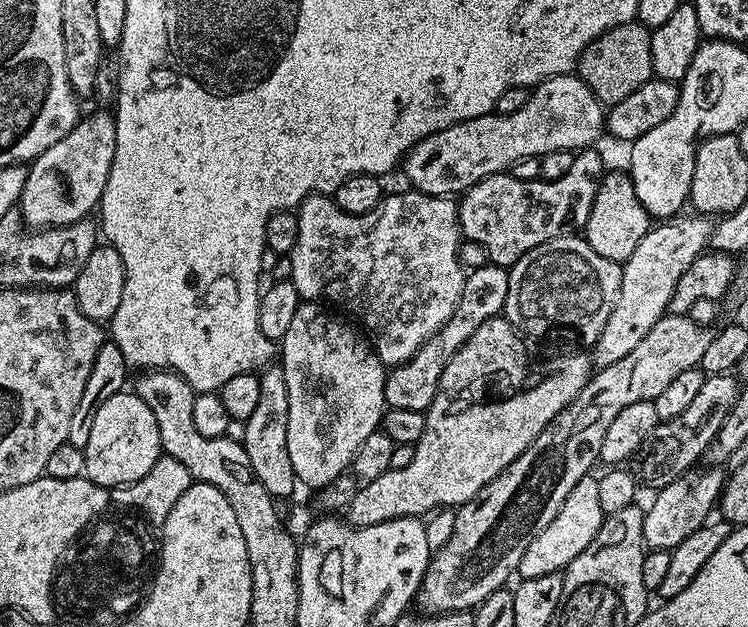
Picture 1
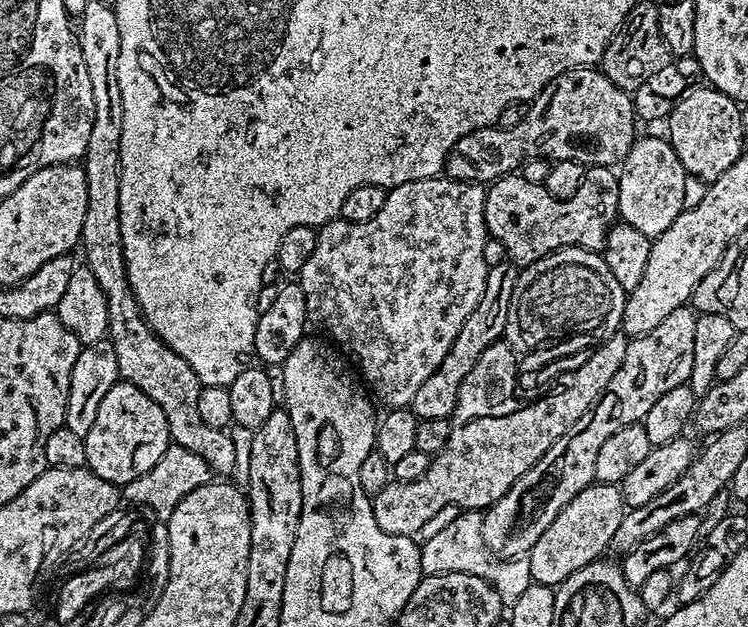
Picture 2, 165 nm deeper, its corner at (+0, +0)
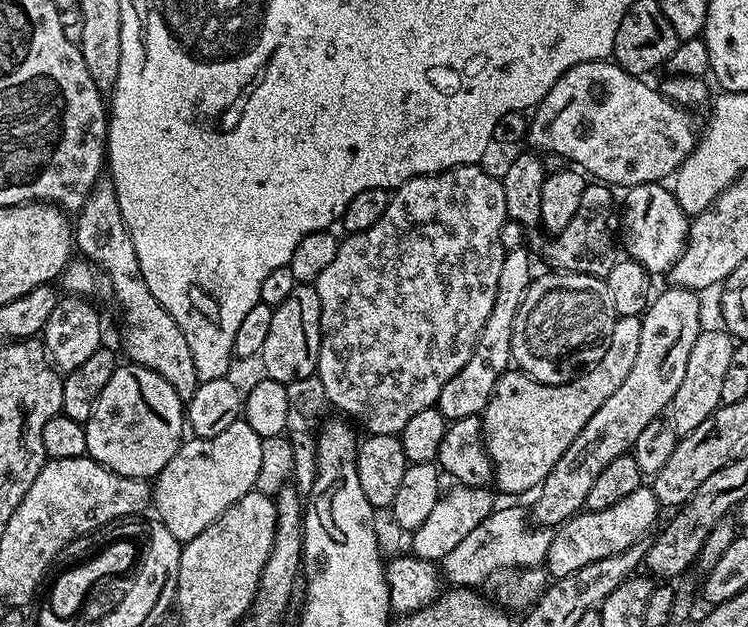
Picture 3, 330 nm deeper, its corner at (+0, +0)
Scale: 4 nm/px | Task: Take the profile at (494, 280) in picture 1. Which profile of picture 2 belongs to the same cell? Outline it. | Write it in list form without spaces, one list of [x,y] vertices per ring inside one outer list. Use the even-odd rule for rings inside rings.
[[[511,262],[503,263],[493,263],[489,267],[486,286],[482,290],[482,298],[478,306],[474,306],[474,314],[470,314],[470,318],[466,318],[466,323],[462,325],[462,330],[458,330],[458,338],[454,338],[454,346],[446,354],[442,366],[438,366],[438,370],[434,370],[434,374],[430,374],[426,382],[422,382],[418,394],[414,394],[410,407],[417,420],[449,419],[456,408],[458,390],[466,374],[470,374],[474,362],[482,358],[486,346],[497,343],[503,337],[506,318],[510,314],[510,298],[514,298],[514,286],[520,277],[520,268],[517,265]]]

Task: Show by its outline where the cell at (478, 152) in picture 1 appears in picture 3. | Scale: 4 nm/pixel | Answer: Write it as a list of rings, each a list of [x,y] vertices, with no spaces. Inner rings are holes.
[[[611,59],[582,62],[566,70],[531,113],[527,143],[532,143],[529,145],[541,153],[558,154],[599,183],[617,189],[667,181],[696,147],[698,128],[696,132],[689,109],[673,104],[659,87],[652,85],[651,88],[646,81],[622,70]]]

